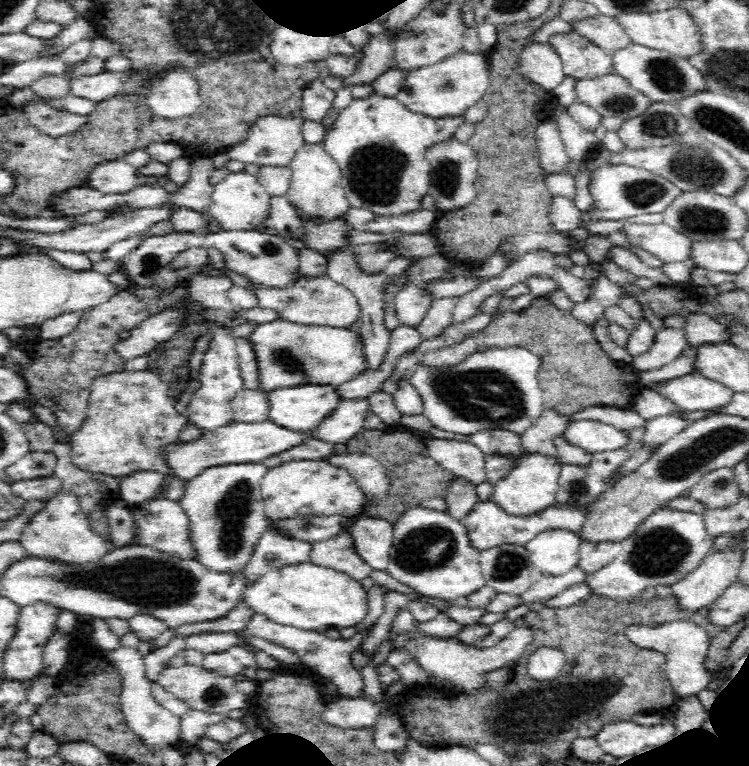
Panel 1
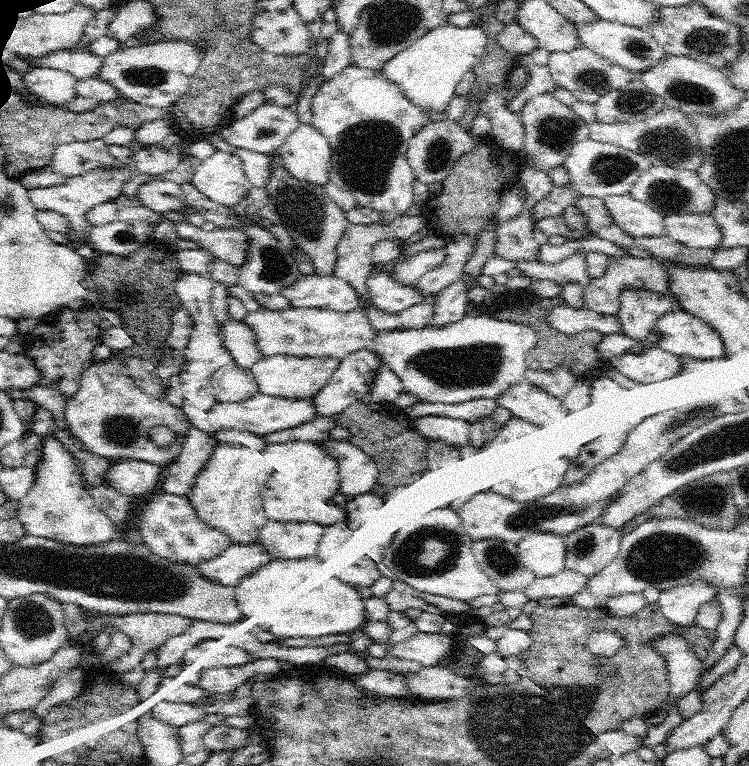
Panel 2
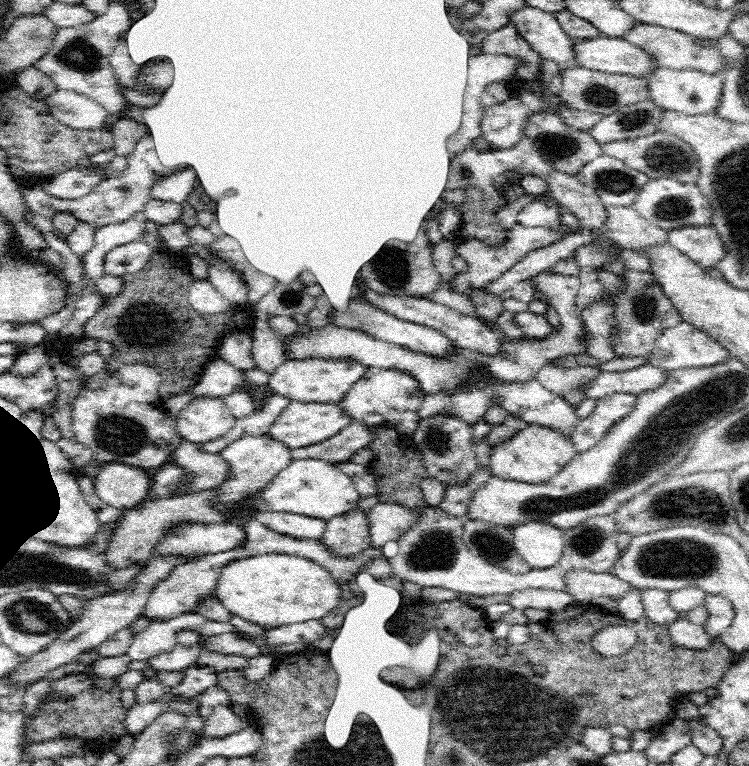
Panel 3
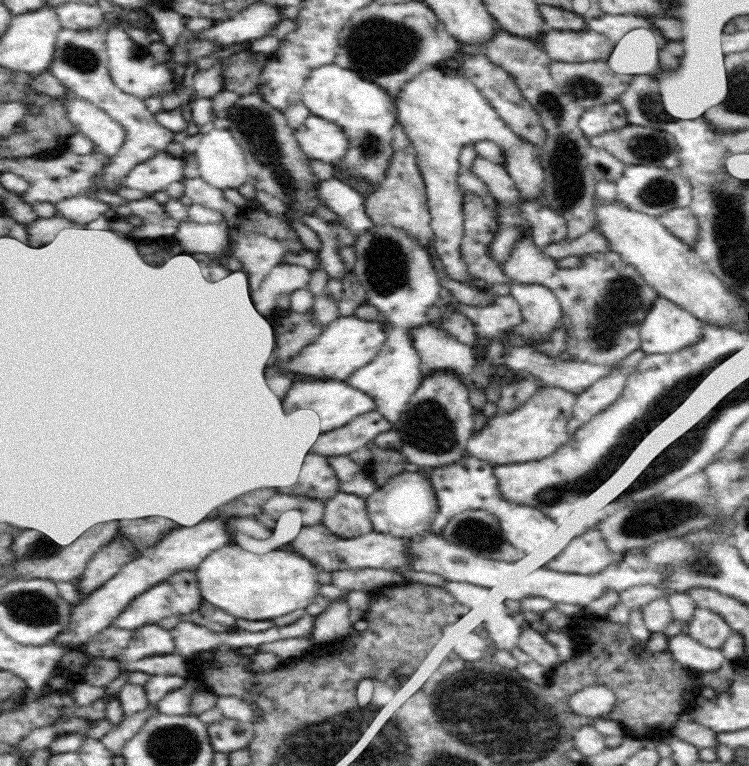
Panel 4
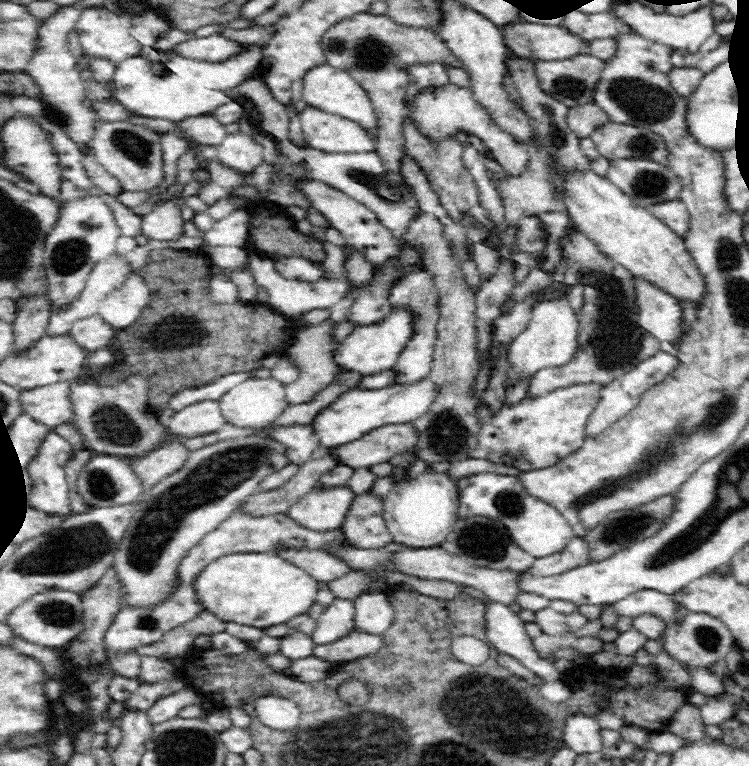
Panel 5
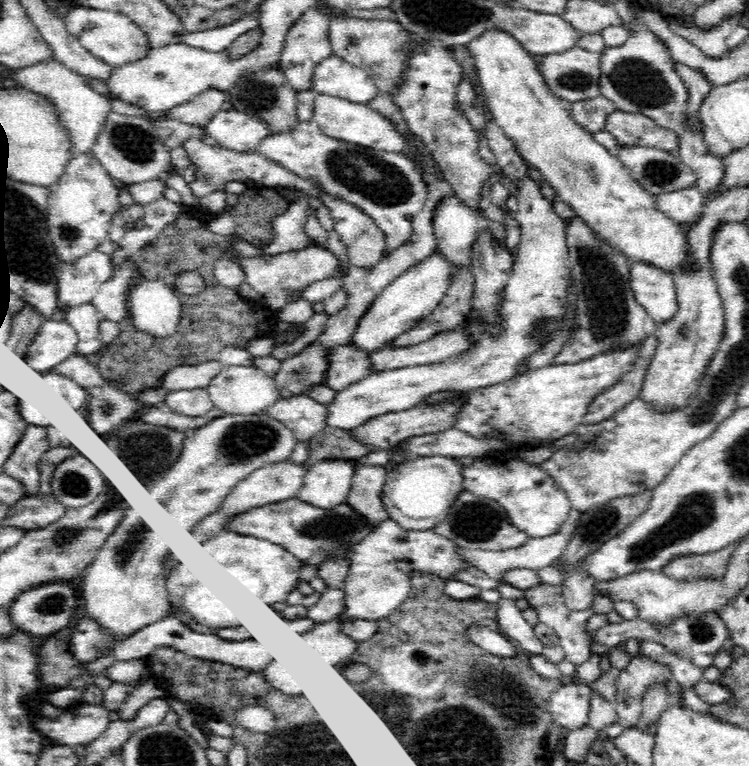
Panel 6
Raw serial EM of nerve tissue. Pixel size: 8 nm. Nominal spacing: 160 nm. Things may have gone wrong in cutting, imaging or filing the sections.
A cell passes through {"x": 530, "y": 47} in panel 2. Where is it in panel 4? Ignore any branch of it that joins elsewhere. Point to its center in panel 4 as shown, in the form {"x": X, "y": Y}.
{"x": 441, "y": 111}

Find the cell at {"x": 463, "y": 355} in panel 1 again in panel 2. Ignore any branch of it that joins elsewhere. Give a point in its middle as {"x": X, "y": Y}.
{"x": 452, "y": 304}

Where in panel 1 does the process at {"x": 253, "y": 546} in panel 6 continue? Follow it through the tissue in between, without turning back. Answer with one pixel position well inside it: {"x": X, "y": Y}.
{"x": 311, "y": 597}

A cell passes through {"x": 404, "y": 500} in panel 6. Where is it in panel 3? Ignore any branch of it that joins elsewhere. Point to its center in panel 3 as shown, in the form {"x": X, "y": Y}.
{"x": 386, "y": 522}

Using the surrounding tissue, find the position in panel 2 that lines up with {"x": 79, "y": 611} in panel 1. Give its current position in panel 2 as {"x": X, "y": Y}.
{"x": 83, "y": 609}

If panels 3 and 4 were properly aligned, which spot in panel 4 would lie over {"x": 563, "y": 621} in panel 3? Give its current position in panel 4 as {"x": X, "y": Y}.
{"x": 568, "y": 626}

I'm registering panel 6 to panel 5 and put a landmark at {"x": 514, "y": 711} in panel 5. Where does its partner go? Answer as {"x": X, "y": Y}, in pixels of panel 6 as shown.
{"x": 520, "y": 690}

